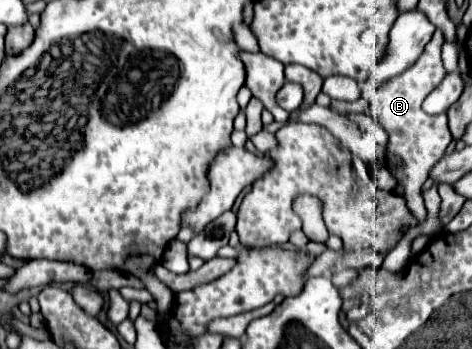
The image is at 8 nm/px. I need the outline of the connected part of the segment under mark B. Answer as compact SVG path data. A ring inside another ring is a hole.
M437 29L421 57L409 69L405 69L401 75L393 79L387 79L385 83L377 85L367 81L363 87L363 97L369 101L369 115L377 125L381 125L387 131L385 145L385 157L389 161L387 169L397 179L397 183L403 185L407 209L415 215L417 225L423 225L427 219L427 209L421 197L421 185L427 181L427 171L431 169L431 163L435 163L435 159L441 159L441 155L453 141L451 131L447 127L447 117L427 115L421 109L423 99L433 91L435 85L441 83L443 75L447 73L441 63L441 45L443 33ZM393 159L397 159L397 163L393 163Z

